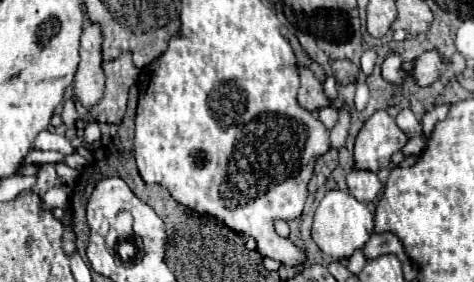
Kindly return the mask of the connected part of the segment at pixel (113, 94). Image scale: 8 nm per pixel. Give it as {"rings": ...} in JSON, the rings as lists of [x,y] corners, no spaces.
{"rings":[[[123,51],[117,59],[105,61],[103,71],[107,77],[103,99],[95,103],[89,111],[95,121],[119,123],[125,113],[129,87],[135,83],[139,69],[131,61],[131,51]]]}

